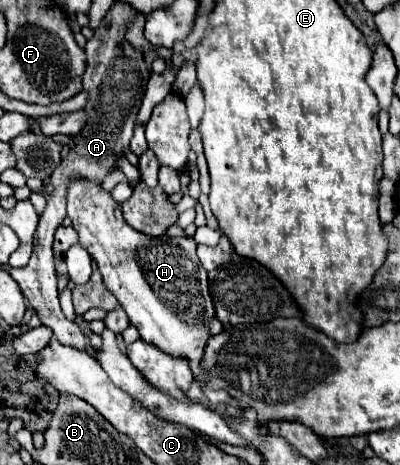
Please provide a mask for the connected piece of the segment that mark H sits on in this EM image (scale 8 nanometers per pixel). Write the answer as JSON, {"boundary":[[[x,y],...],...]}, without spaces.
{"boundary":[[[77,179],[69,185],[67,193],[67,217],[71,219],[75,231],[79,233],[79,243],[89,251],[89,255],[97,261],[97,267],[103,275],[107,289],[117,297],[123,309],[129,315],[131,325],[139,329],[139,337],[147,343],[157,345],[161,351],[171,353],[175,357],[189,357],[191,369],[195,375],[201,373],[199,359],[203,357],[203,347],[209,339],[209,319],[215,317],[213,301],[207,285],[207,271],[201,267],[197,259],[197,243],[189,237],[145,237],[143,233],[129,227],[121,215],[119,205],[111,199],[109,193],[101,189],[101,185]]]}

